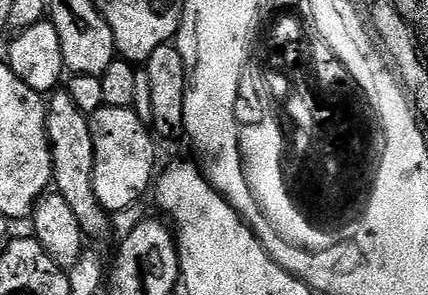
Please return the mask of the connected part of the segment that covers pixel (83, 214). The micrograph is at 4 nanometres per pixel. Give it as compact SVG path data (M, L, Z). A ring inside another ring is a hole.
M66 89L57 90L47 100L46 106L46 133L48 148L52 150L52 182L55 190L66 197L66 205L74 209L74 217L78 217L78 225L82 225L85 236L89 240L100 239L104 234L109 234L110 215L100 206L98 193L94 193L94 137L90 133L89 116L74 105L74 99Z

